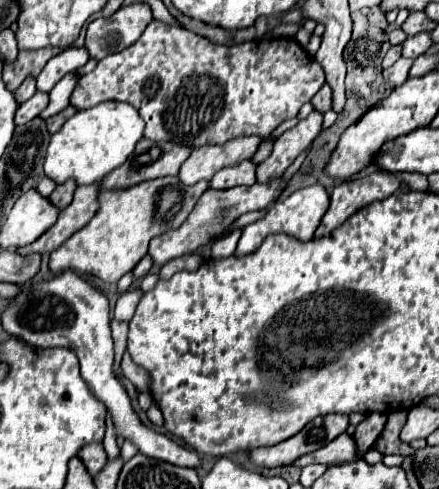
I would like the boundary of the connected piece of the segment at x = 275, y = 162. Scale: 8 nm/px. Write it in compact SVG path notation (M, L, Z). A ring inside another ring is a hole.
M313 111L309 117L301 119L293 129L287 129L277 137L273 153L257 167L257 183L271 183L281 177L283 171L315 141L323 129L323 115Z

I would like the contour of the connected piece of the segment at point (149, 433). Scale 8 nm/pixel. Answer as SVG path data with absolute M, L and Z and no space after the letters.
M65 271L55 279L43 283L25 283L19 297L9 301L9 307L3 311L1 323L7 333L25 339L33 347L65 347L75 351L81 363L81 377L85 379L91 393L109 409L115 427L115 437L131 441L139 449L139 453L147 457L167 461L179 467L199 467L199 455L195 451L181 447L167 435L147 427L133 409L125 385L113 371L115 349L111 335L109 301L101 291L93 289L73 271Z

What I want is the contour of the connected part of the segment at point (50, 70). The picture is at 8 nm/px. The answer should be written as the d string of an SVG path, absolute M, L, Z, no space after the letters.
M71 47L49 59L49 63L43 67L43 71L37 77L37 89L39 91L51 91L53 85L69 71L77 71L89 61L89 51L85 47Z

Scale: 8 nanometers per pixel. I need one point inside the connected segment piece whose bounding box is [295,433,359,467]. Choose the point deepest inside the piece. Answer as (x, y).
(343, 448)

